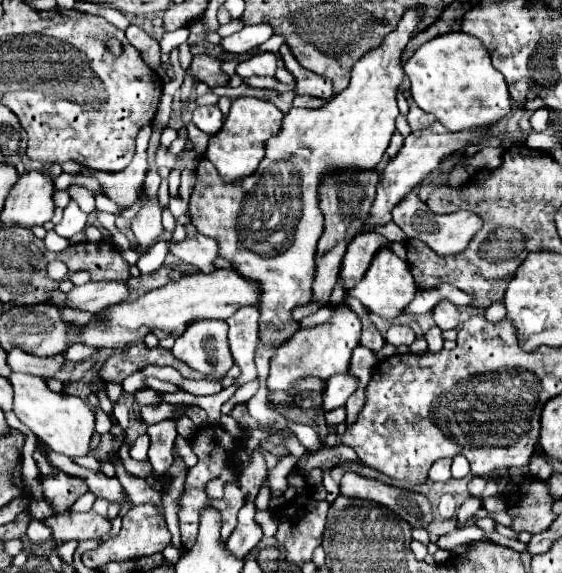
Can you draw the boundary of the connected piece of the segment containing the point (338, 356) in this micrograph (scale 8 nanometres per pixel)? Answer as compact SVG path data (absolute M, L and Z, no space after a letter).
M339 301L333 305L333 317L321 325L307 327L297 331L285 345L281 345L271 359L271 373L267 379L269 389L287 391L295 385L297 379L305 375L315 375L321 379L329 379L335 373L345 373L353 355L353 349L359 345L361 337L361 321L349 309L347 301Z

